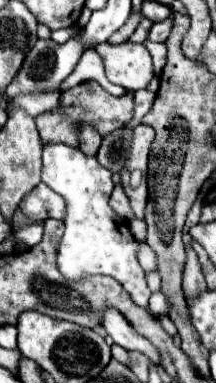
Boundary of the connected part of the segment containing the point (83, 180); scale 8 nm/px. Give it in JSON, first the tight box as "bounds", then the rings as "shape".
{"bounds":[43,142,149,308],"shape":[[[49,142],[43,144],[43,182],[65,200],[65,234],[57,258],[61,274],[67,280],[77,280],[87,274],[113,276],[135,304],[147,308],[149,288],[137,260],[141,242],[135,240],[125,220],[109,206],[109,196],[115,186],[111,172],[95,156],[87,156],[79,148]]]}

